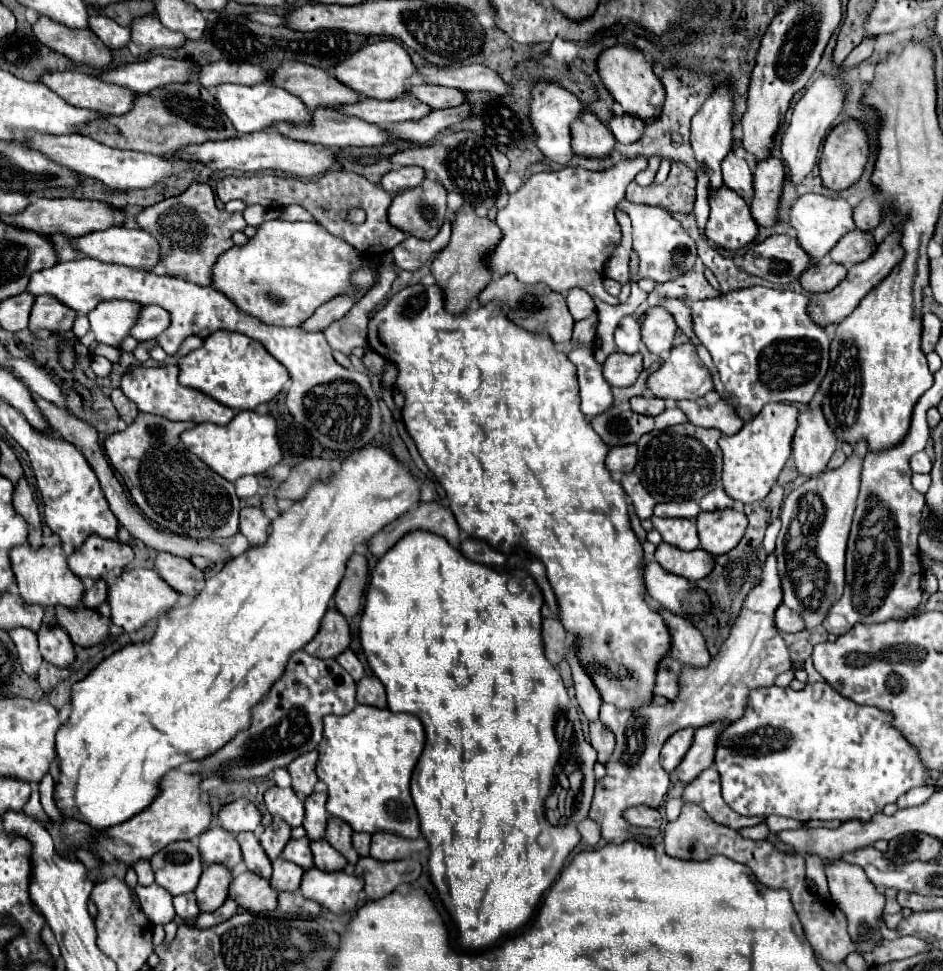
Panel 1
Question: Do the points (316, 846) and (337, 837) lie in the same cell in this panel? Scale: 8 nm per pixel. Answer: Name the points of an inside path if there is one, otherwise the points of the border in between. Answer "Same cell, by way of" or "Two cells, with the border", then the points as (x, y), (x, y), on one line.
Two cells, with the border (324, 838), (338, 853), (341, 853), (346, 858), (349, 868)

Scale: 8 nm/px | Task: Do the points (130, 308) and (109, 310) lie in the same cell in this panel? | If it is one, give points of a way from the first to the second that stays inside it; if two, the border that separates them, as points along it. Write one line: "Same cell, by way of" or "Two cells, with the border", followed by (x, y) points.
Same cell, by way of (119, 310)

